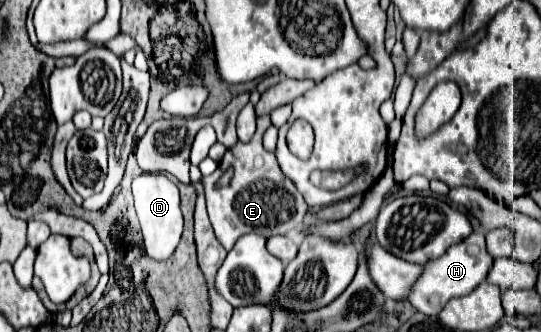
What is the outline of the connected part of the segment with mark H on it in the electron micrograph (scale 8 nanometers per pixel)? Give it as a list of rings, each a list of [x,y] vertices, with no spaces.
[[[472,232],[466,240],[450,246],[440,258],[434,258],[426,264],[422,264],[422,274],[416,278],[416,282],[410,286],[406,300],[422,314],[426,316],[436,316],[442,306],[456,296],[466,296],[478,282],[486,278],[486,270],[490,266],[490,254],[486,254],[486,244],[484,244],[484,234],[482,232]]]

